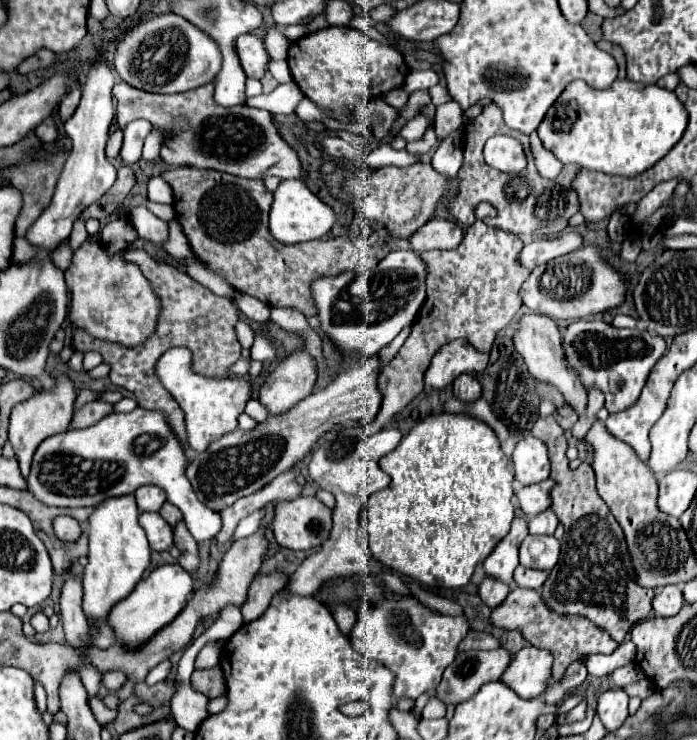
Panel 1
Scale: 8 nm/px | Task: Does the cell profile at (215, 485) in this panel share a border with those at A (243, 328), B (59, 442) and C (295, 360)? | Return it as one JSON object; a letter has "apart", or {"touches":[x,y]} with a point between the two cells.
{"A":"apart","B":{"touches":[193,489]},"C":{"touches":[293,405]}}

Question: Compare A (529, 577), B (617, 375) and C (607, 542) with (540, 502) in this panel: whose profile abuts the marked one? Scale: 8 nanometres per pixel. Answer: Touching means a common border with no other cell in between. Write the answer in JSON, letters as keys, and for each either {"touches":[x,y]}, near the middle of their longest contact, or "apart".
{"A":"apart","B":"apart","C":{"touches":[551,490]}}

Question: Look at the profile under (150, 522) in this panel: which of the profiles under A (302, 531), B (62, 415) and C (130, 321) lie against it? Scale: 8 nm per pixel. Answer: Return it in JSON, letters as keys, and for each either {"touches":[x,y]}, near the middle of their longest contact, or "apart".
{"A":"apart","B":"apart","C":"apart"}

